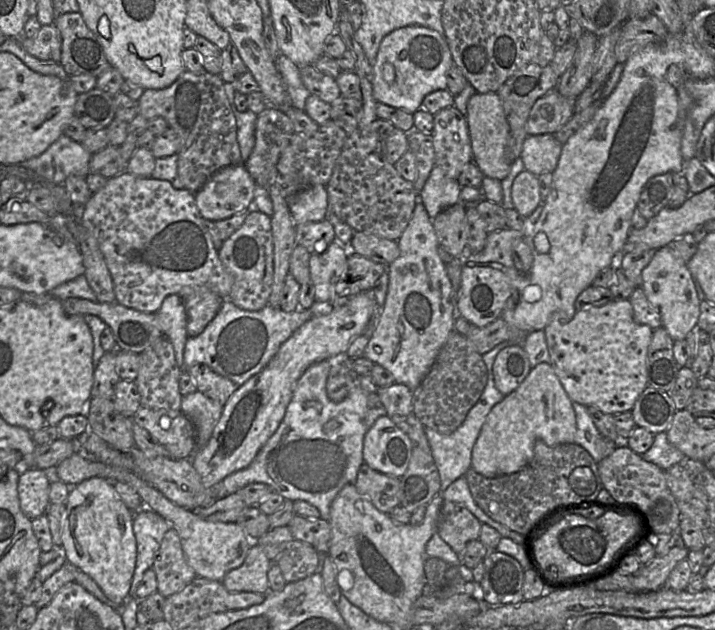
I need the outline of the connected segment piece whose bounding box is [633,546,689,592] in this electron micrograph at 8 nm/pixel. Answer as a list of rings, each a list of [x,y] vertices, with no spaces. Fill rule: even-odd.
[[[674,546],[664,556],[655,556],[647,564],[633,573],[633,590],[637,592],[655,591],[666,587],[666,581],[678,562],[687,558],[689,549]]]

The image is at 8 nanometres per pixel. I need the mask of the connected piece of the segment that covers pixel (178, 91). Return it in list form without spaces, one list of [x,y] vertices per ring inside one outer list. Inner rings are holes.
[[[185,70],[167,88],[145,89],[138,102],[139,114],[147,120],[164,118],[179,136],[177,172],[184,188],[190,192],[198,192],[219,170],[242,164],[236,119],[220,75]]]

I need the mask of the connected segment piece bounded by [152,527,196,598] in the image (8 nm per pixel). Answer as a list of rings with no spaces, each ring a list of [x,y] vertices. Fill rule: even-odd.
[[[170,527],[155,555],[152,569],[156,574],[157,591],[165,598],[182,590],[196,576],[184,556],[177,531]]]

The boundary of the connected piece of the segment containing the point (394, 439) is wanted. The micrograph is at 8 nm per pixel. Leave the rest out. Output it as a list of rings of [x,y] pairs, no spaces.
[[[387,415],[379,417],[364,438],[364,463],[380,473],[402,477],[412,457],[410,438]]]

